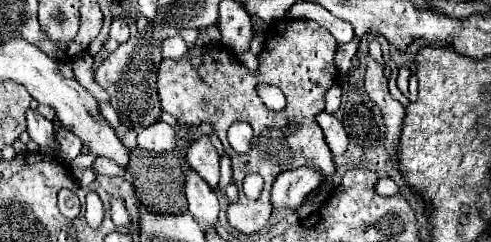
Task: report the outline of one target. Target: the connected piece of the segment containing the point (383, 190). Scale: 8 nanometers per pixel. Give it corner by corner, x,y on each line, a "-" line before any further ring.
380,177
380,179
378,179
378,183
376,183
376,191
378,191
378,195
384,195
384,197
400,195
398,185
396,185
390,177

